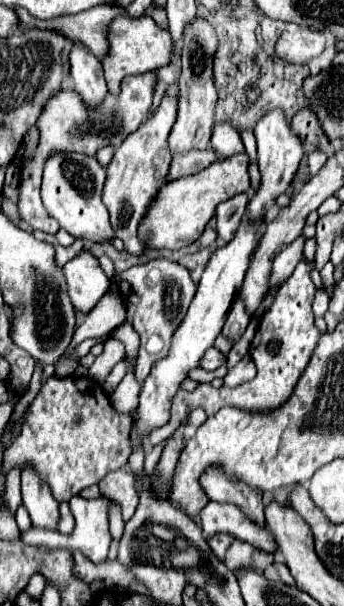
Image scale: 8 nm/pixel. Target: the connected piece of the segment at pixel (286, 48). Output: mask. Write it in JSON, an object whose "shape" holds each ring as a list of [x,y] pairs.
{"shape":[[[295,26],[281,32],[275,44],[275,54],[283,62],[307,66],[313,58],[317,58],[323,52],[323,46],[325,46],[323,34],[307,30],[303,26]]]}

